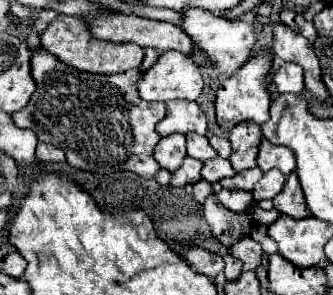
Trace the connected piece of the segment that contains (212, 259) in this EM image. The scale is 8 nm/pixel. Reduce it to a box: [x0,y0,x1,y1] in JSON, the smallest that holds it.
[186,247,224,279]

